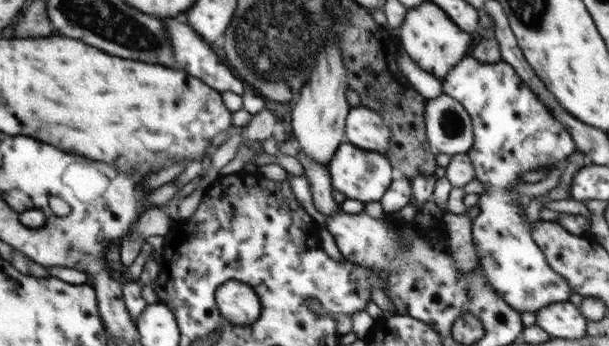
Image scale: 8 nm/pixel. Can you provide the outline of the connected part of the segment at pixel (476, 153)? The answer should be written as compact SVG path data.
M466 54L446 74L441 84L443 93L459 101L473 123L474 141L467 155L472 160L474 177L485 186L485 194L479 197L480 213L472 221L472 241L477 251L476 261L484 270L492 291L520 315L525 311L535 314L552 303L569 301L574 292L568 282L548 265L544 252L532 240L536 223L529 223L522 207L516 205L516 201L523 198L527 202L527 199L514 193L513 186L524 183L521 181L524 172L542 170L543 167L554 166L561 159L567 160L577 149L572 134L504 60L493 64L480 63L474 56Z

